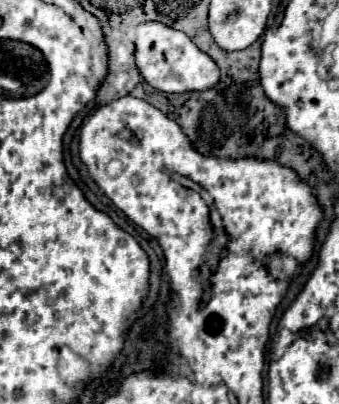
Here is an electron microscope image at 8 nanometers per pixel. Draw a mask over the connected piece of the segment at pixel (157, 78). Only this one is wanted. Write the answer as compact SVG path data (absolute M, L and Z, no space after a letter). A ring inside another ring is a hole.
M142 22L134 34L136 64L146 82L162 92L190 92L206 90L218 84L218 66L212 58L200 52L194 42L180 30L162 22Z

